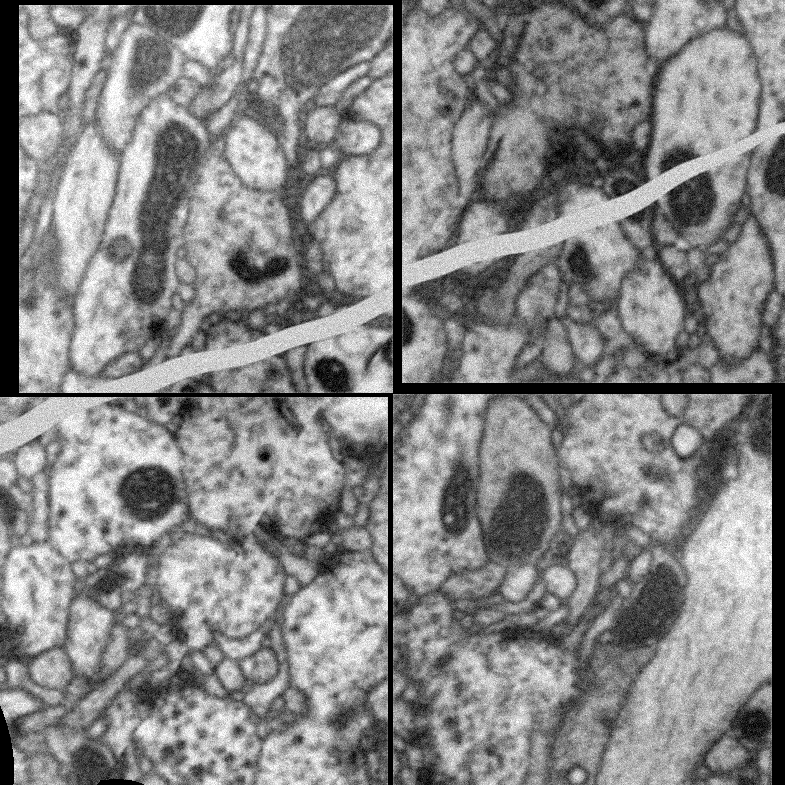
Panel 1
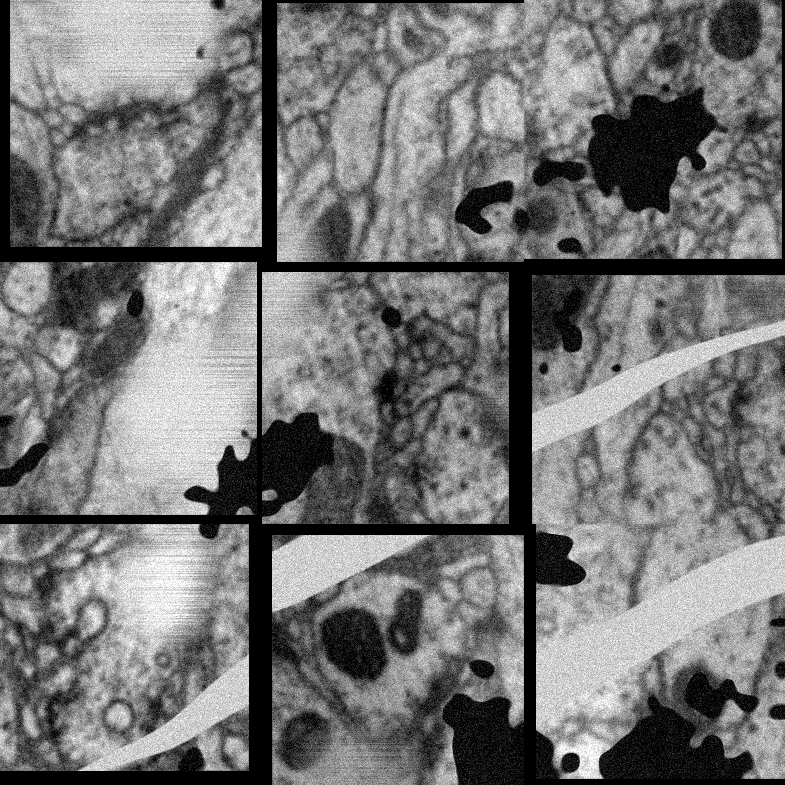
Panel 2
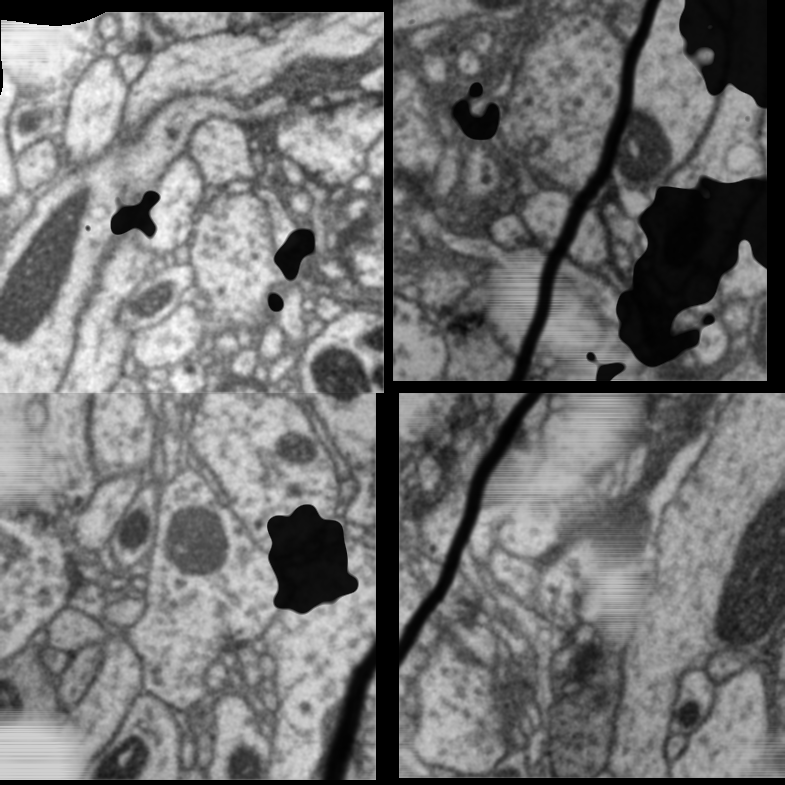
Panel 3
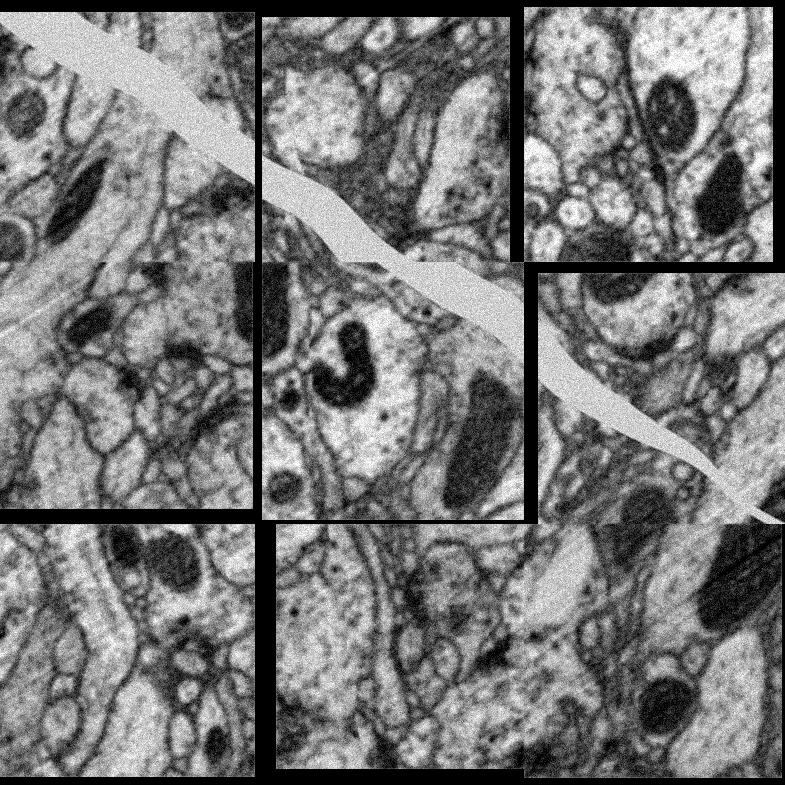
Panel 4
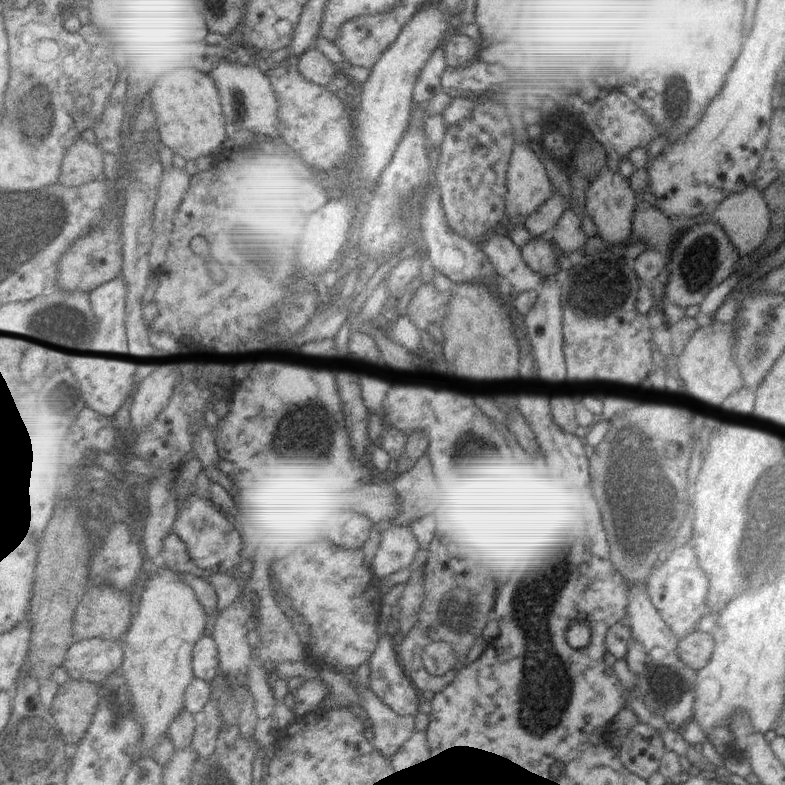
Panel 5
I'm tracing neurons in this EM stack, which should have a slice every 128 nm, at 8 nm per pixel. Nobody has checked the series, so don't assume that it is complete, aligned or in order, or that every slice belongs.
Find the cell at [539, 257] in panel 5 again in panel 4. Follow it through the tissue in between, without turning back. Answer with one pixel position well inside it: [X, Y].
[549, 242]

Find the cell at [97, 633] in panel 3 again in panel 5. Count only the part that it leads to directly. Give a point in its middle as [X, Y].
[105, 612]

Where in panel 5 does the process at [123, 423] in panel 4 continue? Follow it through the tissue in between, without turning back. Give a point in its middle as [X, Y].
[106, 369]

